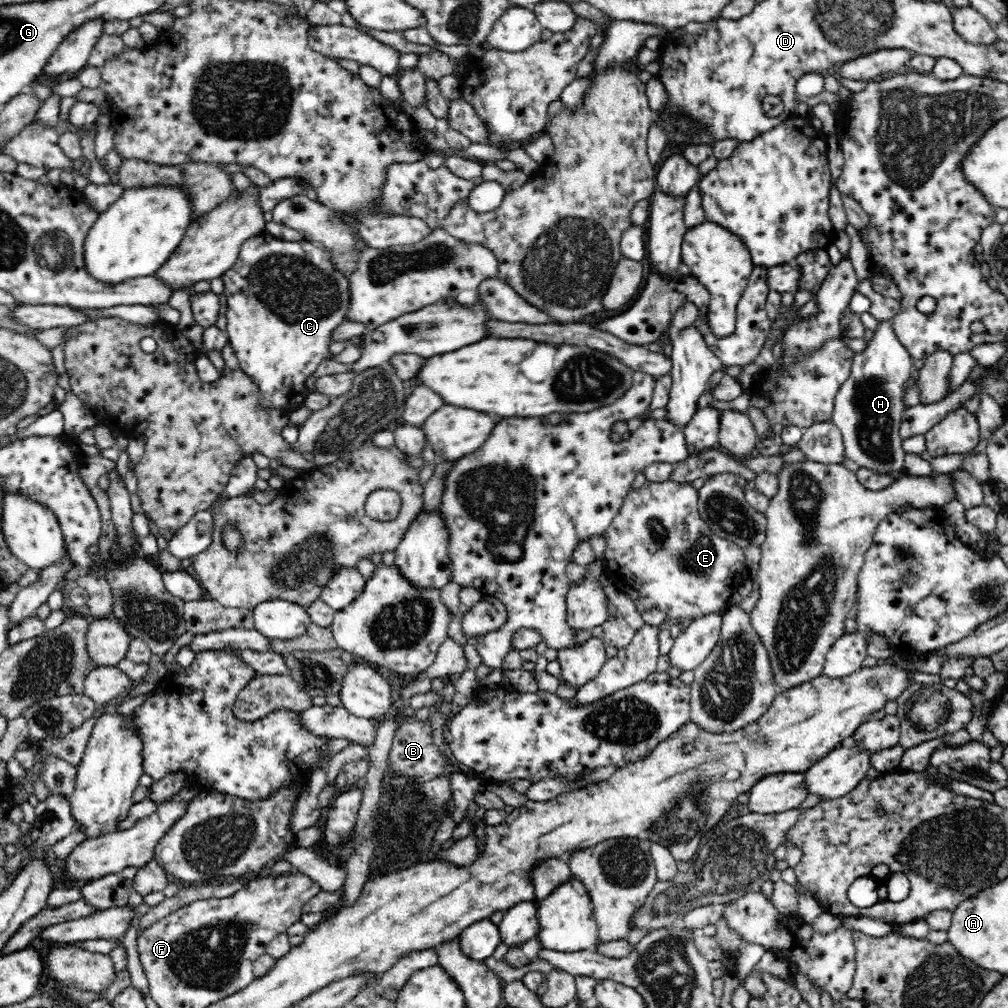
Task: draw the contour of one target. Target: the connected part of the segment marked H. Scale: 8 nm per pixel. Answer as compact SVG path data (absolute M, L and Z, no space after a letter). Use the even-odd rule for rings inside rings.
M888 320L877 326L877 332L862 351L856 352L852 358L850 376L838 389L834 400L831 424L834 424L843 437L845 456L860 468L876 472L877 476L896 478L905 472L905 457L900 437L900 421L904 410L904 384L912 372L914 361L910 359L908 349L902 346L892 331L892 321Z

